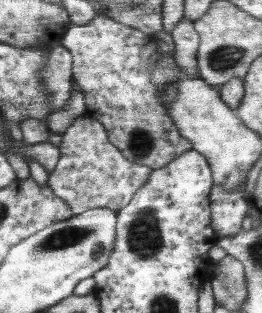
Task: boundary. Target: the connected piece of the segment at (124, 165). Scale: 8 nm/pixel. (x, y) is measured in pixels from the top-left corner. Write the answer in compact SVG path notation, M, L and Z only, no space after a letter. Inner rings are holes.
M86 114L77 117L62 135L59 165L49 172L48 185L60 199L64 199L64 203L68 203L72 215L80 215L90 209L118 211L126 207L133 195L146 184L153 170L128 161L109 142L104 126Z

